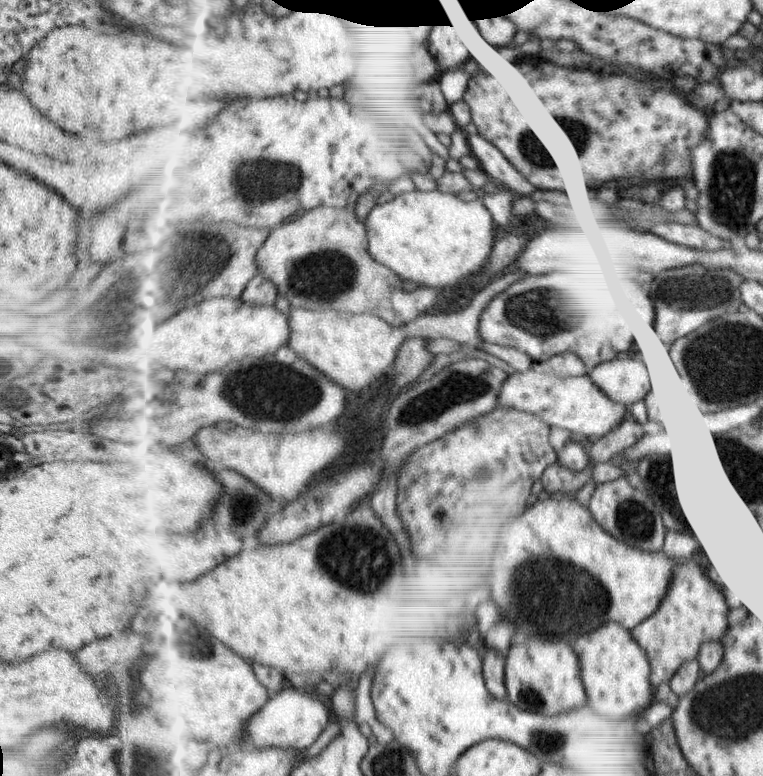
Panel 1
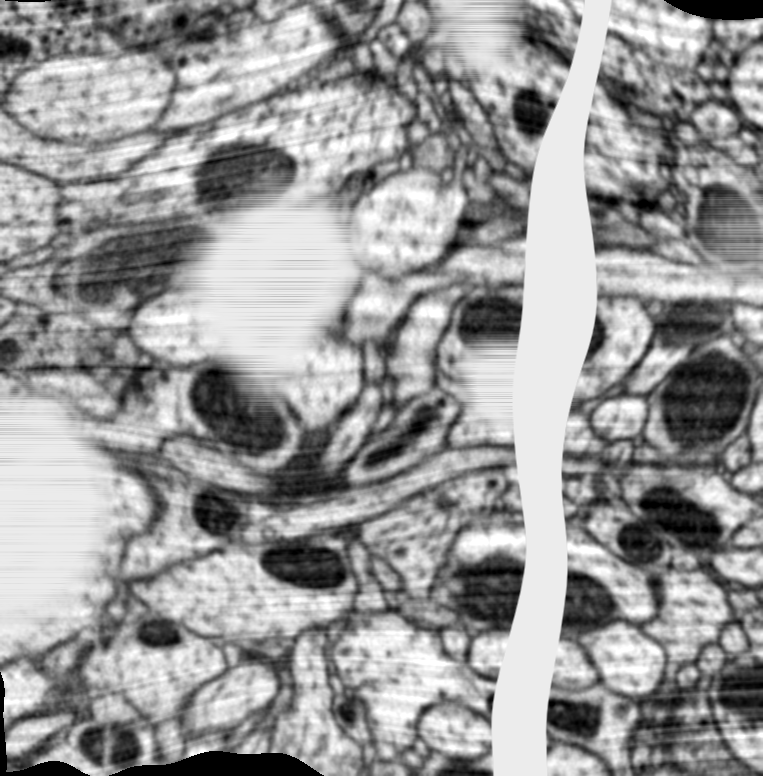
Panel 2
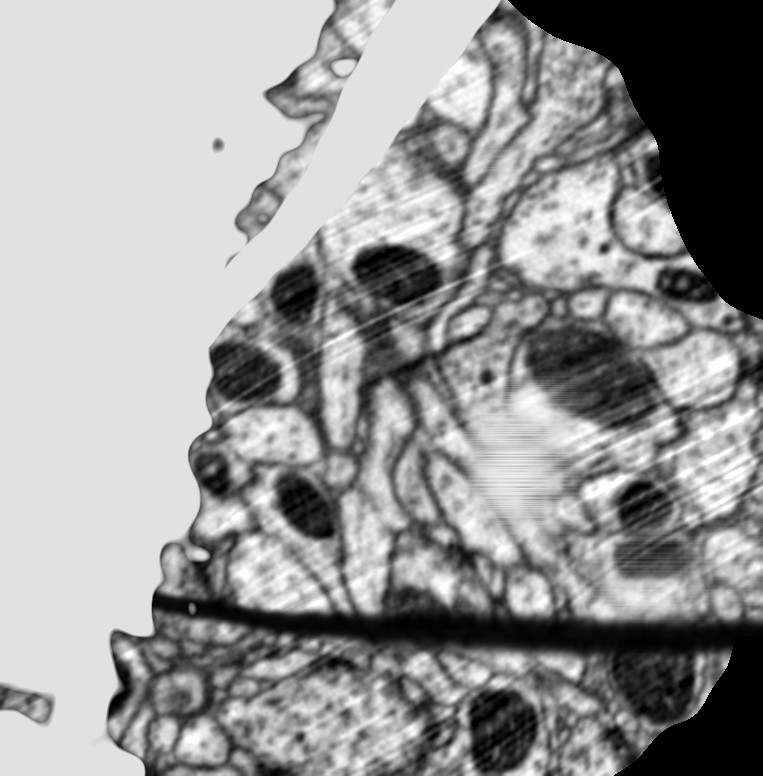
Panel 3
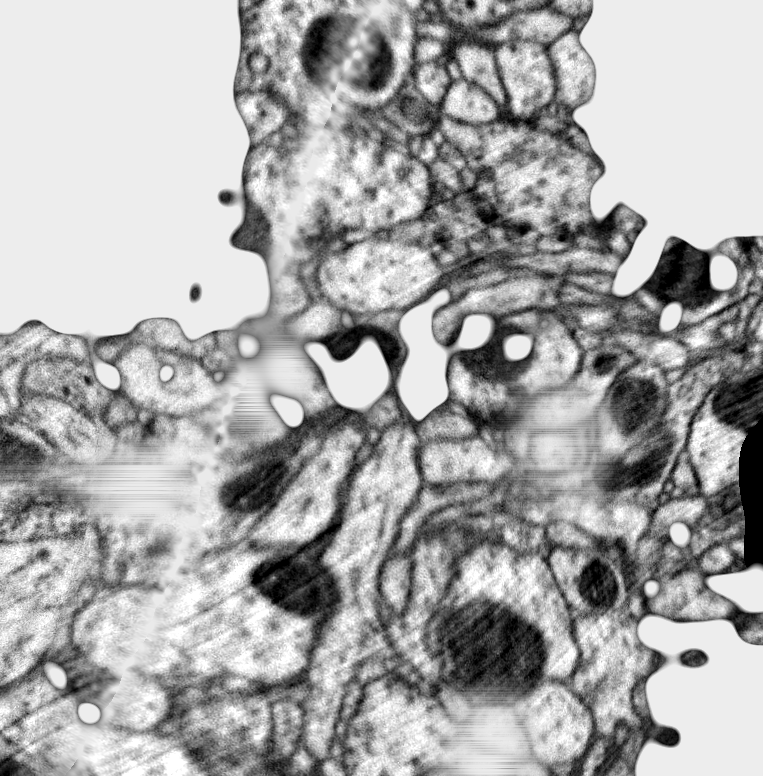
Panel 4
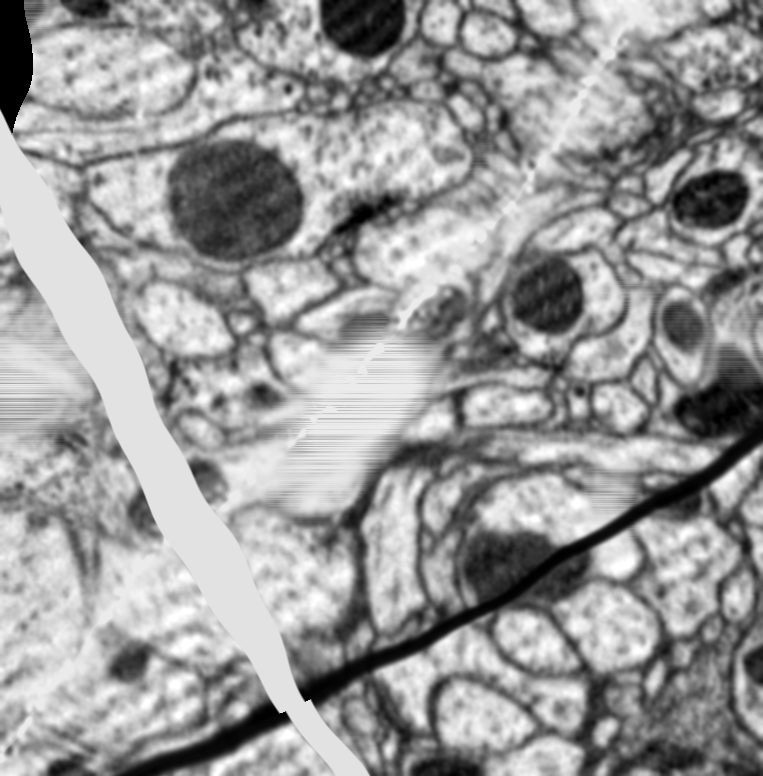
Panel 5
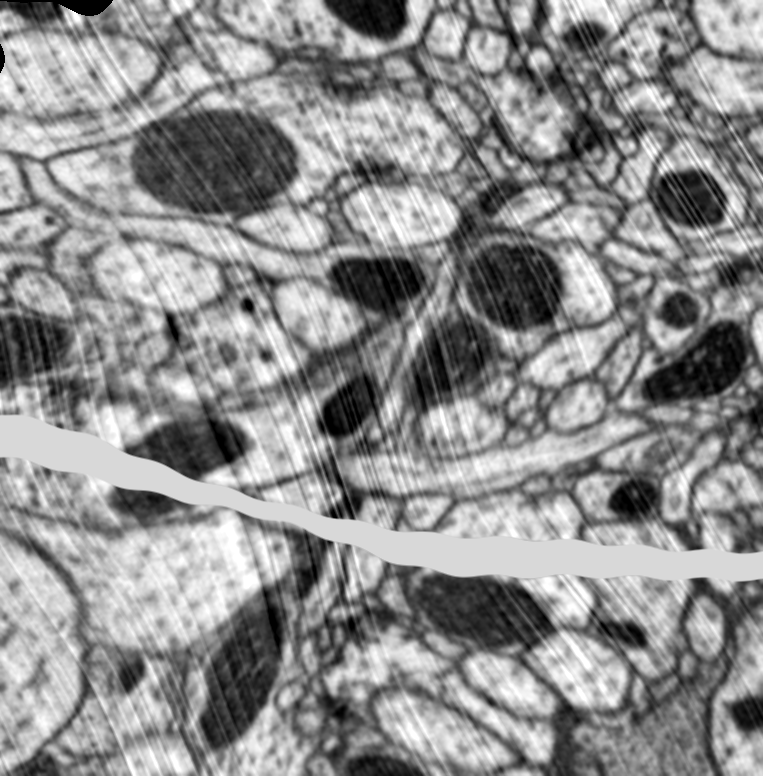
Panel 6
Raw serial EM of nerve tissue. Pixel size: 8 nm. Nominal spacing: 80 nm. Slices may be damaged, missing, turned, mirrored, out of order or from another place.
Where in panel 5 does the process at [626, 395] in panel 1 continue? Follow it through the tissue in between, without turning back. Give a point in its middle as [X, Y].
[619, 408]

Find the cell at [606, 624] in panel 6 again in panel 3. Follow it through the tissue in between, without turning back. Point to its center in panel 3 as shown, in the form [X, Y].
[714, 466]

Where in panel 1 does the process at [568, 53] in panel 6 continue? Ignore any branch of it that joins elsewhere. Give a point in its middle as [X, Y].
[709, 1]

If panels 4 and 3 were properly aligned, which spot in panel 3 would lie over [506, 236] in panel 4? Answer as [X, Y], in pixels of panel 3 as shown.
[348, 651]

